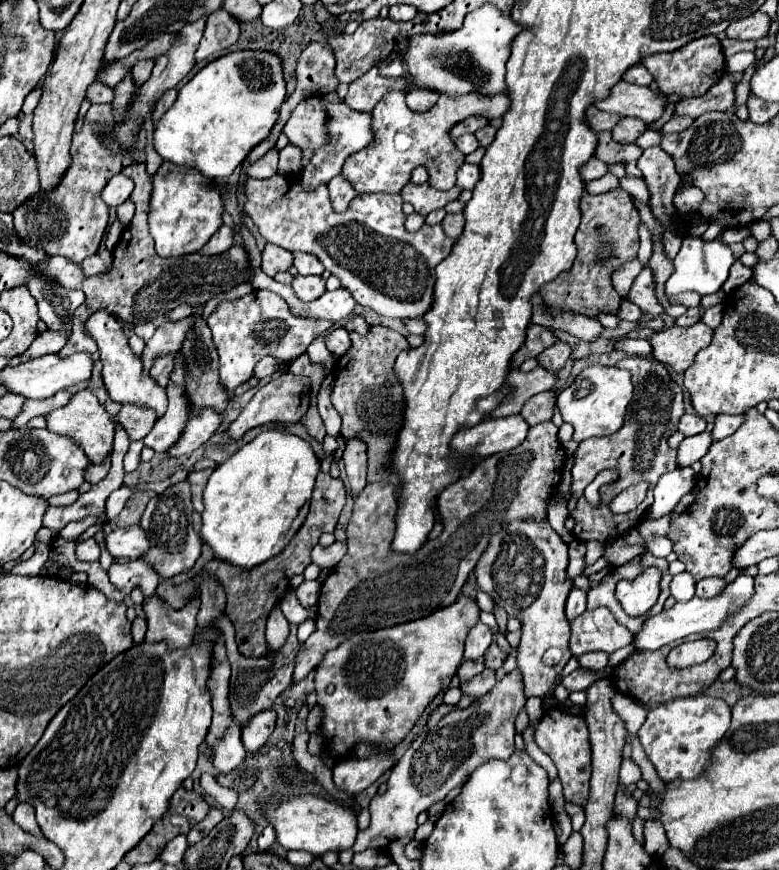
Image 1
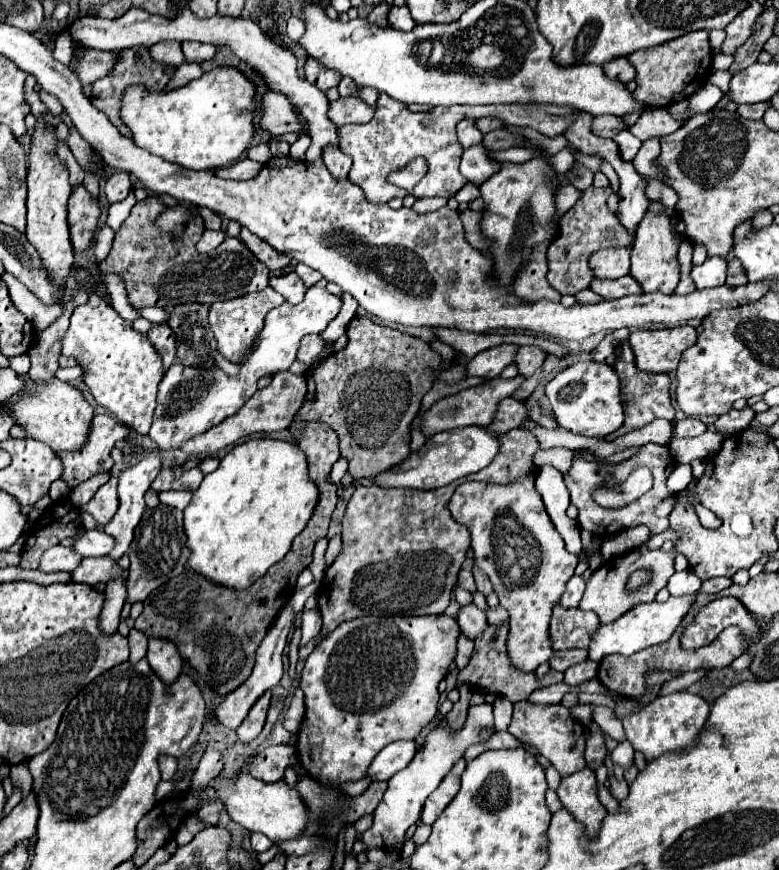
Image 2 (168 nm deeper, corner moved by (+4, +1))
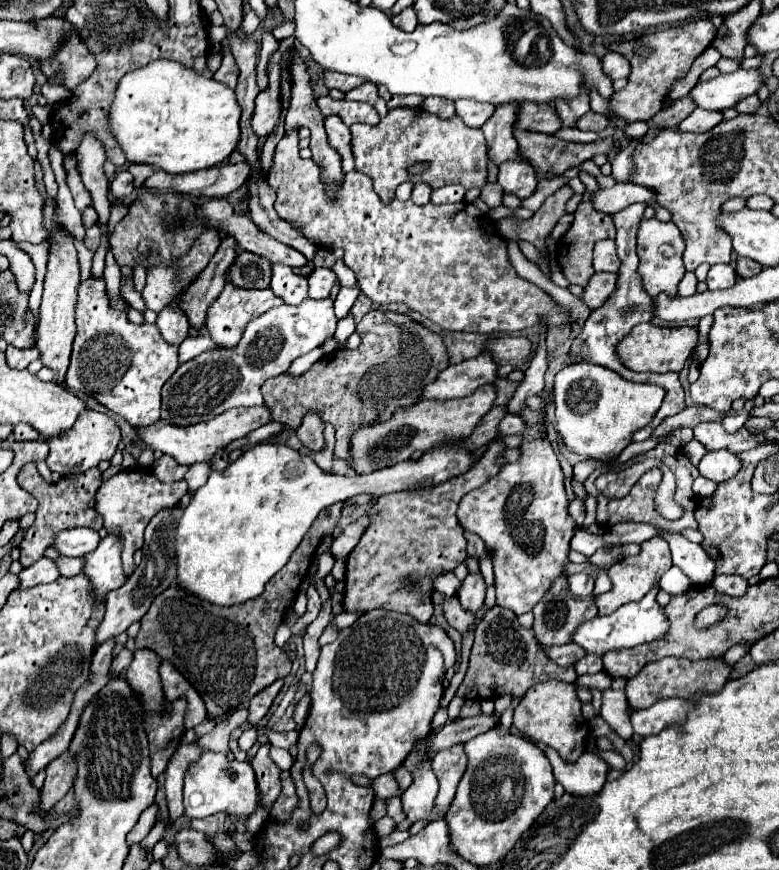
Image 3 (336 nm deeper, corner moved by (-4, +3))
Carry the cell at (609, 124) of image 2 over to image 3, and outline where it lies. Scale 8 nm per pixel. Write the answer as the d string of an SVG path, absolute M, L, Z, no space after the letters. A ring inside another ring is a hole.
M589 112L577 122L579 130L593 130L593 132L603 132L607 126L609 126L607 116L597 114L597 112Z

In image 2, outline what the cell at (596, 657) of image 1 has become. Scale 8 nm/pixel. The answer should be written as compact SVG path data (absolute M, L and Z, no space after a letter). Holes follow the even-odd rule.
M561 650L561 652L555 652L549 658L549 664L551 664L551 668L555 668L559 672L565 672L569 666L575 666L583 660L587 660L585 650Z

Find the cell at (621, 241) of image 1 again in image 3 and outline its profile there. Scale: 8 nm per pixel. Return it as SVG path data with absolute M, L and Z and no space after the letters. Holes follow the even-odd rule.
M583 200L579 202L577 210L575 210L575 220L571 224L571 228L565 232L565 236L559 240L557 244L557 262L559 262L559 268L561 272L565 274L565 278L571 282L571 284L577 284L581 288L587 286L589 278L595 274L593 266L591 266L591 254L593 254L593 244L597 240L603 240L603 238L615 238L615 224L613 224L613 216L611 214L605 214L605 212L599 212L595 210L595 206L589 202L589 200Z

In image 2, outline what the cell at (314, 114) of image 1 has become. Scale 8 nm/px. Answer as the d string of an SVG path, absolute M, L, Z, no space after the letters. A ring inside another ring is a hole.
M265 92L261 96L261 120L259 126L271 136L281 136L285 132L303 132L297 110L281 92Z

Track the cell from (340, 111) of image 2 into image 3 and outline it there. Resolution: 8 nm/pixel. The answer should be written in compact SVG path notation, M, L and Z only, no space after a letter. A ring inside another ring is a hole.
M323 96L317 100L323 116L335 114L343 120L345 126L351 126L355 122L365 122L365 124L377 124L379 116L377 110L367 104L367 102L349 102L349 100L333 100L331 96Z

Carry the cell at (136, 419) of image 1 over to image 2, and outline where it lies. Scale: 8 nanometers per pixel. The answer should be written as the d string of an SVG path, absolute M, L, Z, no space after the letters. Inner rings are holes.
M93 416L89 430L89 440L77 452L59 452L57 456L63 462L63 480L69 488L89 480L99 472L109 472L113 466L111 448L115 442L123 440L129 434L129 428L119 424L111 416Z

